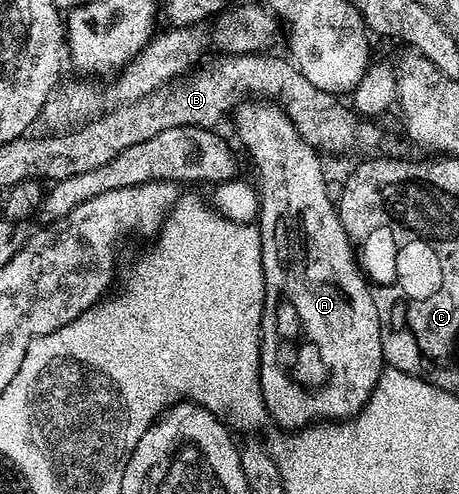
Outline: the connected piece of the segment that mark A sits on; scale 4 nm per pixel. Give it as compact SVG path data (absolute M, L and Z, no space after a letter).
M264 98L244 99L234 109L235 132L241 143L247 147L253 163L259 167L257 191L259 193L259 215L257 227L259 229L259 249L261 250L261 266L263 267L263 281L265 282L265 298L263 299L263 317L259 327L259 385L263 391L263 401L268 415L281 424L287 426L307 426L312 422L342 422L360 411L367 404L375 383L379 381L379 374L385 367L383 359L383 343L381 342L381 326L377 318L377 306L373 306L371 286L367 277L363 275L345 230L341 226L339 210L334 199L327 197L327 180L323 177L323 164L308 140L295 128L295 124L286 115L278 103Z

